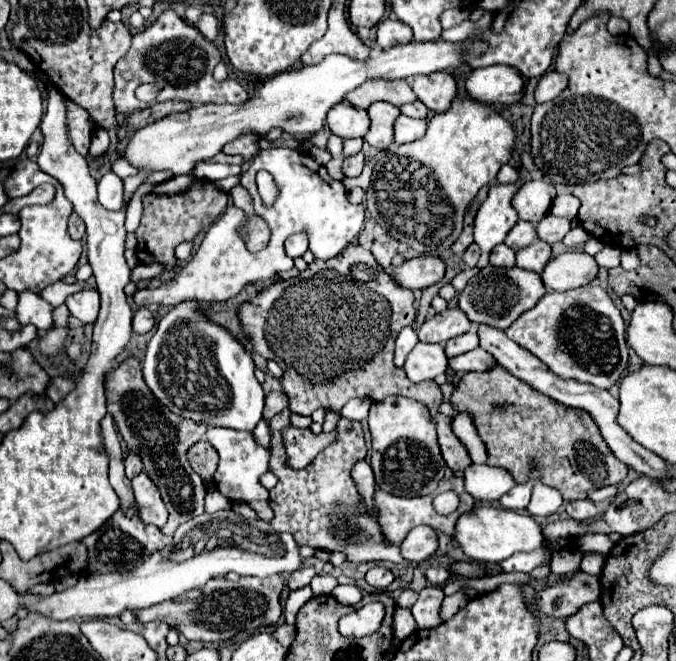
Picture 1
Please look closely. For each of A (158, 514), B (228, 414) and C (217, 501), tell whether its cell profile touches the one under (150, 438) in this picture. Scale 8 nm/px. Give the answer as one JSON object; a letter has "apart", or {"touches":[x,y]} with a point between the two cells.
{"A":{"touches":[160,496]},"B":{"touches":[159,400]},"C":{"touches":[204,499]}}

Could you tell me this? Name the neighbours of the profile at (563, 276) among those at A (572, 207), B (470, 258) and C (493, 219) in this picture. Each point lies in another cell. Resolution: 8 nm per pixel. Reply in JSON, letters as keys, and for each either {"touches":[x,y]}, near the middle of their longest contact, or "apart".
{"A":"apart","B":"apart","C":"apart"}

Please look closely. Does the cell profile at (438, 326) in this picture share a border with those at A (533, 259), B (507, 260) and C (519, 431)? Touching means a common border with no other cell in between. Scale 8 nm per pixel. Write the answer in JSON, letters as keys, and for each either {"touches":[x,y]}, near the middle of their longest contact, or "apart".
{"A":"apart","B":"apart","C":"apart"}

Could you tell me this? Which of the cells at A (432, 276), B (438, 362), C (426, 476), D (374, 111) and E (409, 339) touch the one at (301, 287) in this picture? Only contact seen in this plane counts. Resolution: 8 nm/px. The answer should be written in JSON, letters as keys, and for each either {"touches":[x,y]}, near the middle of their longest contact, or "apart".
{"A":{"touches":[400,285]},"B":{"touches":[415,381]},"C":{"touches":[431,417]},"D":"apart","E":{"touches":[394,347]}}

